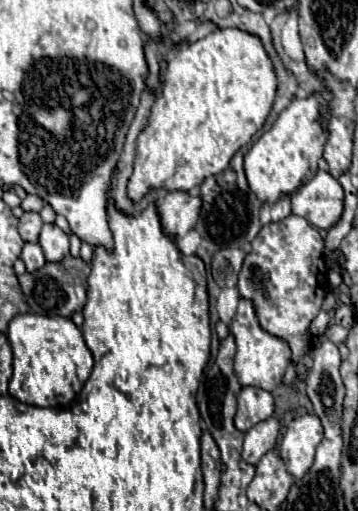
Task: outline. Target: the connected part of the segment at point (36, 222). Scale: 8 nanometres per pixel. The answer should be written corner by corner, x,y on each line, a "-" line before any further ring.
25,211
19,219
19,233
21,233
23,241
37,241
41,227
43,227
41,215
35,211

